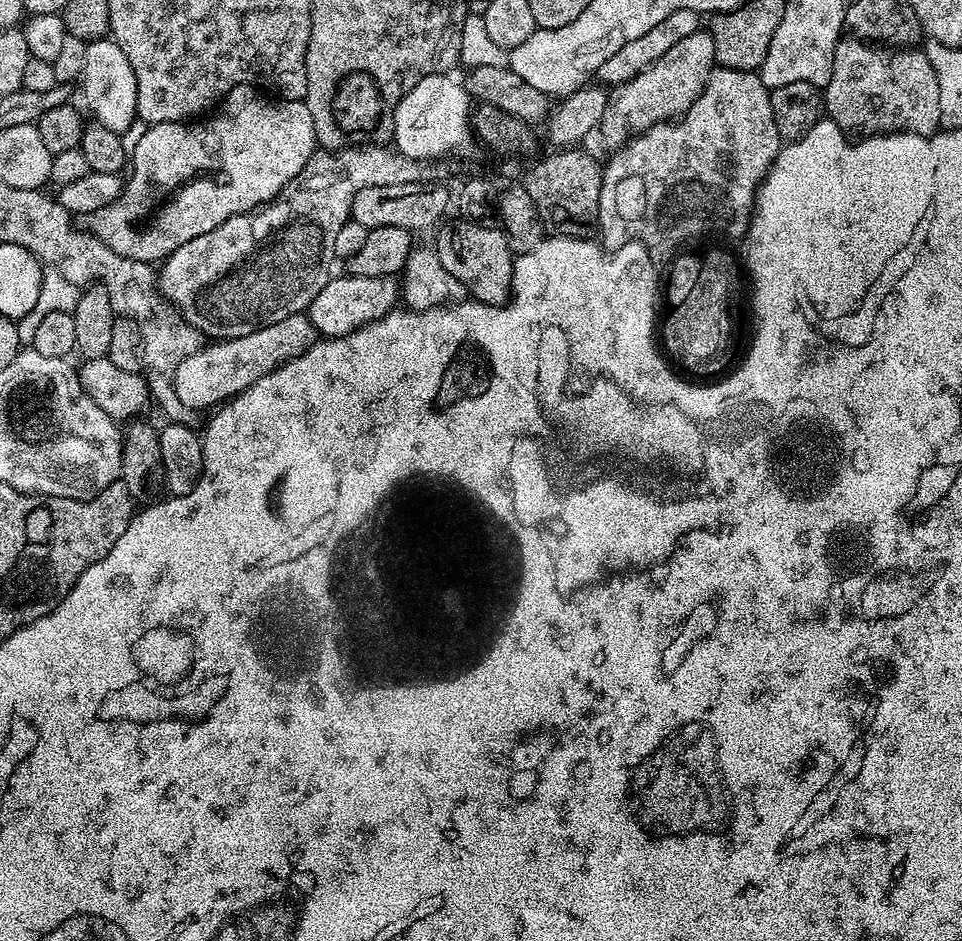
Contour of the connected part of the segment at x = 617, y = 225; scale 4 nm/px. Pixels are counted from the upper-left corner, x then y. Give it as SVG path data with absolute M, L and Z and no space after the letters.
M716 66L701 96L683 116L641 131L633 135L623 147L615 149L611 153L612 157L603 161L604 177L598 194L595 227L600 228L599 239L603 247L608 250L617 247L617 237L623 233L640 232L640 229L648 232L652 217L650 210L658 202L658 196L668 188L667 184L680 180L684 172L688 172L688 176L692 176L692 172L712 172L712 180L728 184L728 196L736 196L736 204L740 204L740 229L746 232L752 219L756 190L774 167L776 155L782 147L782 137L774 122L774 110L770 106L771 97L771 91L760 81L756 72Z

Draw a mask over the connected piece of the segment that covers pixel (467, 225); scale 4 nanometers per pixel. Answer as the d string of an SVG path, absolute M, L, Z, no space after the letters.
M467 218L459 222L460 225L445 223L439 229L441 230L440 237L434 244L434 251L441 260L442 266L450 274L454 274L459 282L467 285L471 299L479 300L482 304L497 306L508 303L512 295L512 265L514 263L514 252L510 247L508 237L500 231L499 227L488 222L477 222Z

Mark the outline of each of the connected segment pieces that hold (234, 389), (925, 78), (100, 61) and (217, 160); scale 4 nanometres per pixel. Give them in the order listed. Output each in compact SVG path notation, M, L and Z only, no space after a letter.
M301 314L282 318L282 322L254 330L254 334L205 343L197 352L181 360L172 373L172 385L178 394L178 402L194 410L215 409L225 400L245 392L255 380L270 374L279 364L302 354L317 336L316 327L308 321L307 315Z
M842 38L834 50L834 70L830 82L823 85L824 110L827 119L853 137L883 136L890 132L913 132L930 136L940 128L940 91L936 68L930 66L927 51L919 47L877 46L864 39Z
M110 38L102 40L89 40L86 46L86 66L82 77L84 84L84 100L88 103L88 108L93 112L95 123L106 126L110 130L121 134L127 133L127 128L132 123L137 123L138 117L136 107L138 106L138 86L134 78L134 69L130 66L130 58L122 54L122 46L115 44Z
M240 84L224 97L222 107L224 112L209 120L145 127L140 141L131 145L130 171L122 194L110 202L110 206L87 213L82 221L84 231L96 236L98 242L110 246L114 254L135 260L163 261L171 252L178 250L182 242L190 242L190 238L198 238L198 234L210 234L210 230L214 230L214 226L222 226L226 218L234 218L275 200L317 151L314 118L310 118L310 110L304 100L269 98L253 85Z

